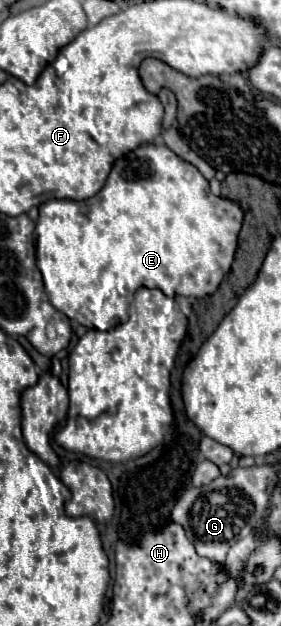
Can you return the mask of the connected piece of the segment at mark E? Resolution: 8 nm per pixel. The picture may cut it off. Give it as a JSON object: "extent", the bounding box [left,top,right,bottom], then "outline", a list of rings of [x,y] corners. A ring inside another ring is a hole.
{"extent":[36,143,244,331],"outline":[[[144,143],[140,147],[136,147],[134,151],[122,155],[120,159],[114,161],[114,167],[108,175],[106,185],[102,187],[102,191],[90,199],[84,201],[70,201],[70,199],[52,199],[40,205],[40,217],[36,223],[36,261],[38,261],[38,269],[44,277],[44,287],[48,293],[50,303],[62,311],[66,317],[70,317],[72,321],[82,323],[88,329],[100,329],[100,331],[108,331],[120,323],[126,323],[128,319],[128,307],[134,299],[134,293],[138,287],[150,287],[150,289],[162,289],[166,297],[174,299],[174,295],[184,295],[184,297],[206,297],[212,295],[218,285],[222,283],[222,279],[226,277],[226,273],[232,267],[234,261],[234,251],[238,247],[238,233],[242,227],[242,219],[244,219],[244,211],[240,207],[238,201],[232,199],[224,199],[218,197],[210,191],[208,181],[204,179],[204,175],[188,161],[180,159],[172,149],[168,149],[164,143]]]}

